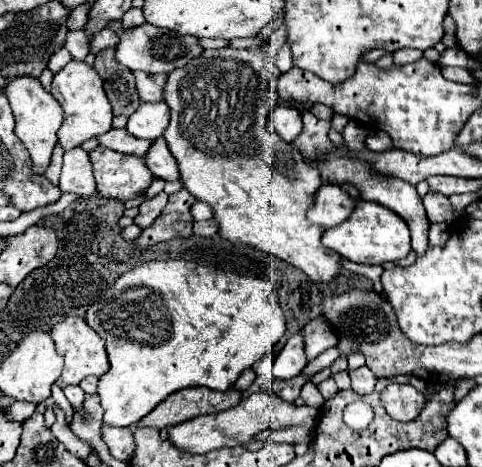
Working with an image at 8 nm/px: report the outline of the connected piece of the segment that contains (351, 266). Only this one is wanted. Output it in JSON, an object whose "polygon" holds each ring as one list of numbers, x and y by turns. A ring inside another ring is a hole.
{"polygon":[[342,258,341,267,355,274,364,275,365,277,369,278,373,282,373,285,374,285,373,290,377,292,377,294,382,294,383,289,380,281,380,277,384,270,382,265,356,264]]}

